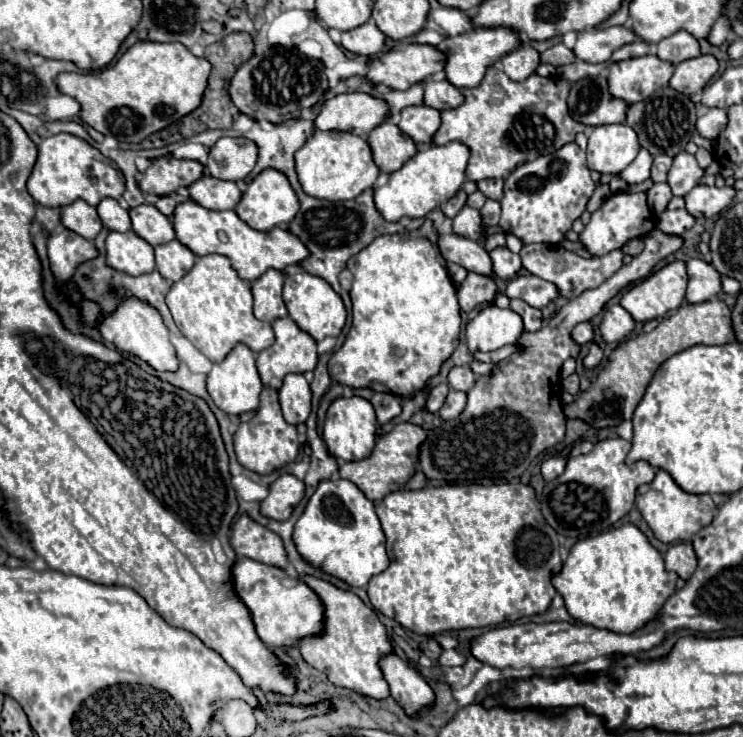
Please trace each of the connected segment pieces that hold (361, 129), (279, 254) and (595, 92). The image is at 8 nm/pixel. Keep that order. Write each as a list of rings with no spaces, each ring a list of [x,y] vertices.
[[[343,93],[323,103],[313,125],[321,131],[351,131],[367,137],[367,133],[383,123],[387,113],[389,107],[381,99],[367,93]]]
[[[185,201],[175,207],[173,229],[175,239],[195,255],[225,255],[237,275],[245,281],[259,279],[267,269],[285,271],[287,265],[299,265],[309,255],[305,245],[287,229],[275,227],[271,231],[255,231],[243,223],[235,211],[211,211],[195,201]]]
[[[587,77],[573,83],[567,105],[571,117],[589,127],[625,123],[627,105],[609,95],[605,77]]]

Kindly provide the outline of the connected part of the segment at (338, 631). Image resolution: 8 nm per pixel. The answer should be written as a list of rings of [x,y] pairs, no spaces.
[[[307,577],[307,585],[325,603],[325,633],[319,637],[305,637],[299,643],[303,659],[317,671],[325,673],[327,679],[337,687],[347,687],[363,697],[373,697],[379,701],[387,699],[391,693],[379,661],[385,655],[393,653],[393,645],[389,641],[387,629],[377,619],[375,611],[367,607],[355,593],[341,591],[327,581]]]

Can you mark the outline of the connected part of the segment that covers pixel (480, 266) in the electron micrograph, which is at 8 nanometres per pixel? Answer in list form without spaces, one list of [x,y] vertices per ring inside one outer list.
[[[449,233],[449,235],[441,235],[441,239],[439,239],[439,249],[441,249],[441,255],[443,255],[447,261],[459,263],[459,265],[463,265],[467,271],[493,277],[491,257],[489,257],[489,253],[485,251],[485,247],[479,245],[477,241],[471,241],[471,239],[459,237],[459,235],[455,235],[455,233]]]

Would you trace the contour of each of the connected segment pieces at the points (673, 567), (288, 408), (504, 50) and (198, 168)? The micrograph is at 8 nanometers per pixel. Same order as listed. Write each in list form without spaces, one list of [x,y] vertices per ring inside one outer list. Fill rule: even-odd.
[[[689,541],[669,547],[665,553],[665,569],[677,573],[681,579],[689,579],[697,569],[697,557]]]
[[[291,373],[279,389],[279,403],[287,423],[305,423],[311,413],[311,389],[301,373]]]
[[[475,27],[467,33],[455,35],[455,37],[445,37],[439,45],[435,45],[445,57],[445,79],[455,85],[457,89],[465,89],[465,87],[475,87],[481,83],[485,69],[491,67],[493,63],[497,63],[503,55],[507,55],[511,49],[515,49],[519,45],[517,33],[513,33],[511,29],[485,29],[485,27]]]
[[[171,155],[157,157],[141,173],[139,189],[151,195],[167,195],[179,187],[187,187],[203,175],[203,165],[199,161],[175,159]]]

